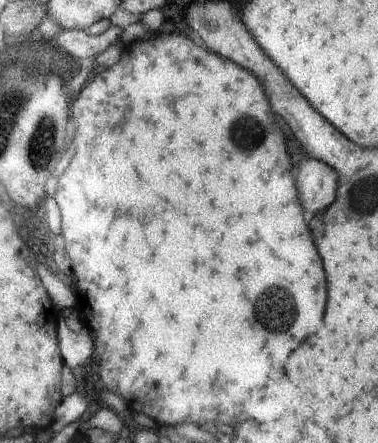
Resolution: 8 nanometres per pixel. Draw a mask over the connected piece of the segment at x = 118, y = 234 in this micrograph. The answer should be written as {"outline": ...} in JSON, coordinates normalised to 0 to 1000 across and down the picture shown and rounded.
{"outline":[[[487,77],[413,81],[402,90],[389,84],[333,104],[307,144],[259,163],[249,185],[196,217],[185,271],[198,273],[196,307],[206,289],[201,321],[185,321],[206,334],[206,352],[190,357],[190,370],[159,397],[143,451],[164,474],[164,533],[190,587],[201,695],[228,713],[222,727],[238,736],[254,767],[259,844],[280,876],[323,894],[349,930],[376,930],[410,953],[418,948],[418,962],[513,953],[529,964],[550,948],[619,957],[651,944],[704,953],[751,930],[751,916],[767,921],[778,894],[799,885],[799,858],[820,849],[820,822],[836,813],[836,749],[857,740],[862,614],[852,582],[831,560],[820,515],[804,501],[804,470],[788,451],[772,357],[757,339],[751,302],[735,289],[683,176],[667,163],[651,163],[651,153],[608,144],[608,135],[513,99]]]}

